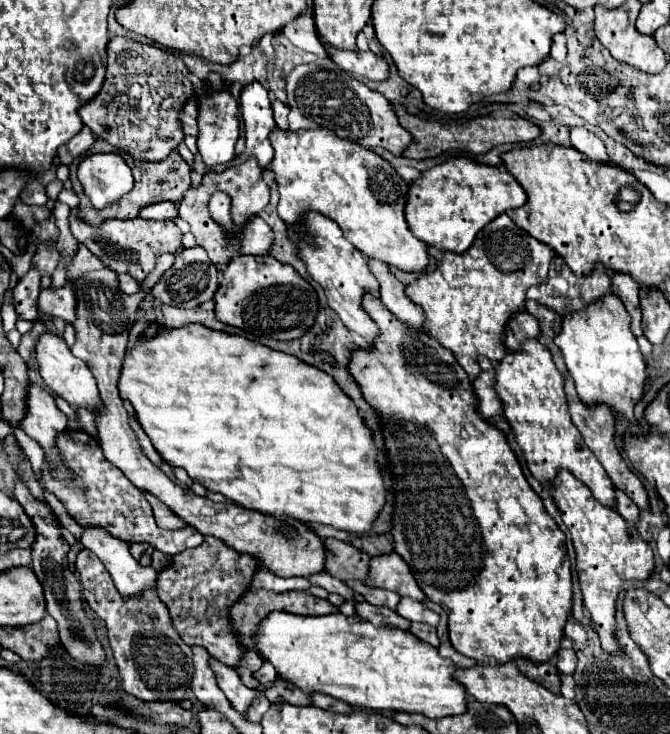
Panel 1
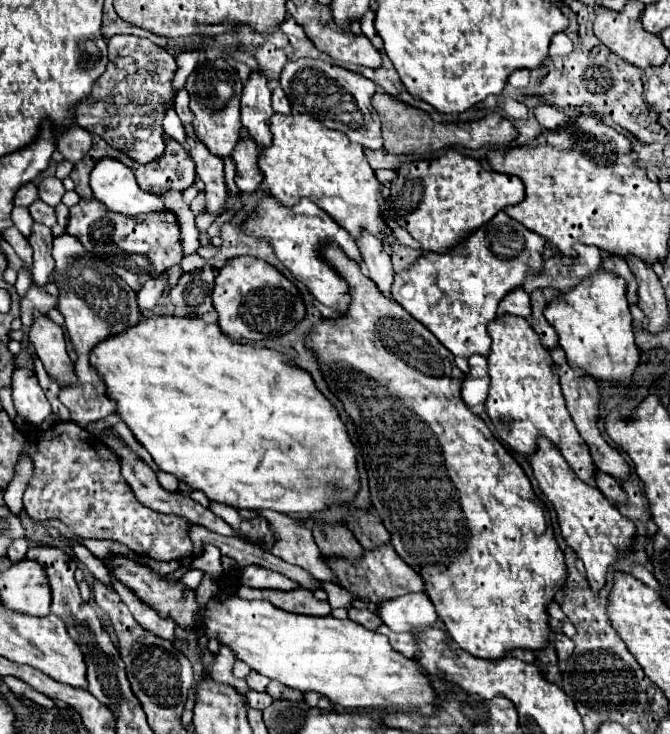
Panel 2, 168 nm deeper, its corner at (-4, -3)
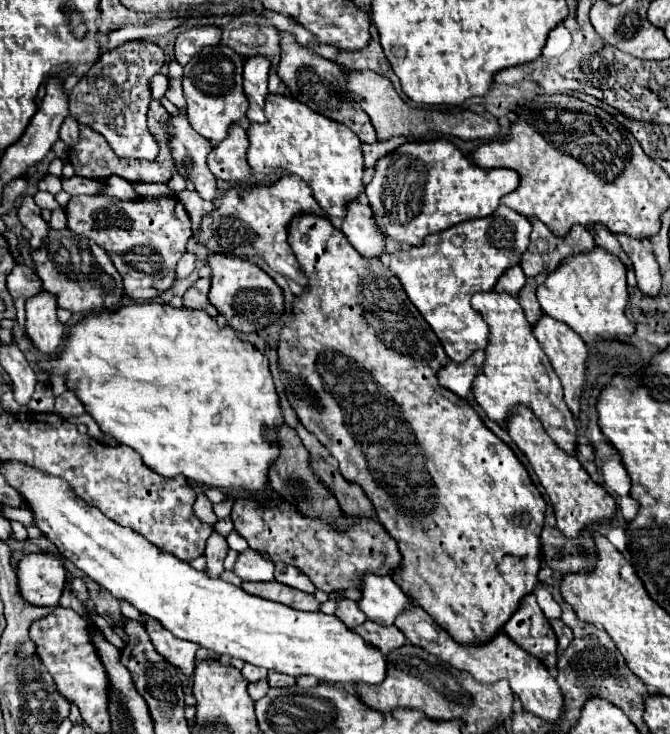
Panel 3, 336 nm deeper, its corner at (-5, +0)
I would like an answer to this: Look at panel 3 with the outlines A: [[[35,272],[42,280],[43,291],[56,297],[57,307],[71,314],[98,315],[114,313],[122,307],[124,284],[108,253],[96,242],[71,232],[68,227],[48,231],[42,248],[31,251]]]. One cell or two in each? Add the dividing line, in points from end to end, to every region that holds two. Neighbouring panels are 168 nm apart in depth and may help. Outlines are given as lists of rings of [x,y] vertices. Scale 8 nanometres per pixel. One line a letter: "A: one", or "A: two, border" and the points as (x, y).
A: one

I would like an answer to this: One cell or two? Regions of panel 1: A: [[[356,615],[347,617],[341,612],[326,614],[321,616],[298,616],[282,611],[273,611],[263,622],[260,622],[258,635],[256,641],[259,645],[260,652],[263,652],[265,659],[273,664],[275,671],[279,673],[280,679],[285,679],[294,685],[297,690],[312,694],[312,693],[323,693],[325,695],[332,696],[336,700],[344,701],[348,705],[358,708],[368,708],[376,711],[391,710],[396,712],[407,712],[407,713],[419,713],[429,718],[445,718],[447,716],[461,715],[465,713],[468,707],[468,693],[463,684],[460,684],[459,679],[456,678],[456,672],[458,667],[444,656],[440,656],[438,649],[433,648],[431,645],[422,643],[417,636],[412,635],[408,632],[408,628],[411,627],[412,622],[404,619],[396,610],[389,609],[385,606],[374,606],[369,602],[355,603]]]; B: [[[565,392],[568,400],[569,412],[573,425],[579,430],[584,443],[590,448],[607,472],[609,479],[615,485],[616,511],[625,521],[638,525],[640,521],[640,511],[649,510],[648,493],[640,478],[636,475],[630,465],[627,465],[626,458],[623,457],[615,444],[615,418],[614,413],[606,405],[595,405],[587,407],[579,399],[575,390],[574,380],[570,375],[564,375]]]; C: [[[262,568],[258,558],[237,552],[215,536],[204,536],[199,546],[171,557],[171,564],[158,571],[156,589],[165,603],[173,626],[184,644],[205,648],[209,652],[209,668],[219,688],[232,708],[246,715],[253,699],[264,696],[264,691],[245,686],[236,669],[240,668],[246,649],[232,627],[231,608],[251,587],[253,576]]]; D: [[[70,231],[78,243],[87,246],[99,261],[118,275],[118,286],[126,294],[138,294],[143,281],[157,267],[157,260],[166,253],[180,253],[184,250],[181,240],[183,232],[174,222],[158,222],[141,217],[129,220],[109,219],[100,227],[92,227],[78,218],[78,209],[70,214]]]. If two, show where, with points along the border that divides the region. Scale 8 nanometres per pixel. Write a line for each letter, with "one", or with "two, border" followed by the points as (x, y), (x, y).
A: two, border (356, 615), (375, 625), (387, 624), (407, 630)
B: two, border (616, 489), (620, 489), (639, 511)
C: two, border (210, 657), (215, 657), (220, 662), (235, 669)
D: two, border (117, 274), (125, 272), (140, 285)

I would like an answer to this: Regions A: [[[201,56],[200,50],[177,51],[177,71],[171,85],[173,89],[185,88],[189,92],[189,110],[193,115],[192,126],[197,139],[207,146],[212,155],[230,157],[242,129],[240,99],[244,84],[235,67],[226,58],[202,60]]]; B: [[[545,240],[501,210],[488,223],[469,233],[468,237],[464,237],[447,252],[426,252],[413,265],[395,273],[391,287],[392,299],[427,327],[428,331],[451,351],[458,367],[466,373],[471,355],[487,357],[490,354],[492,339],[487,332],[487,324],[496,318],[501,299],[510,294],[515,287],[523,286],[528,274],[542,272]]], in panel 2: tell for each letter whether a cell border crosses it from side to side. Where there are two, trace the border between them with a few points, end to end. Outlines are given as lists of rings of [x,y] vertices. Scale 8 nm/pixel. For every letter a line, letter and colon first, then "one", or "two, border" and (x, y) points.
A: two, border (202, 60), (190, 72), (184, 87)
B: one

